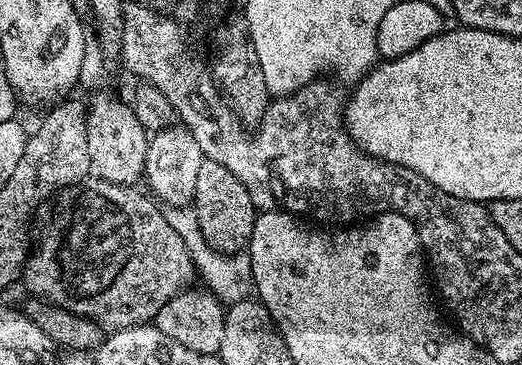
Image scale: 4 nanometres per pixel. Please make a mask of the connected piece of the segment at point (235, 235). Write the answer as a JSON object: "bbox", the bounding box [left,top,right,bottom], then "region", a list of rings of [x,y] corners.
{"bbox":[192,159,256,254],"region":[[[203,159],[196,177],[192,207],[204,238],[216,251],[233,254],[249,245],[256,215],[254,203],[252,198],[248,198],[248,190],[244,190],[244,182],[240,182],[240,178],[226,167],[220,166],[220,162]]]}

